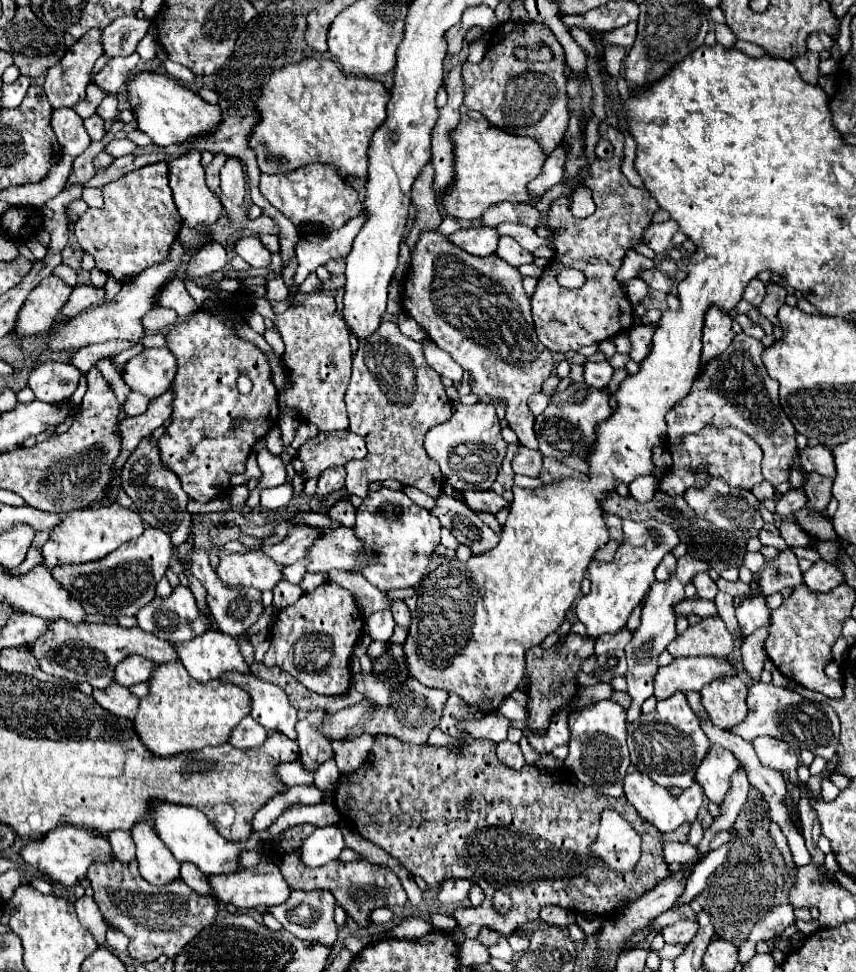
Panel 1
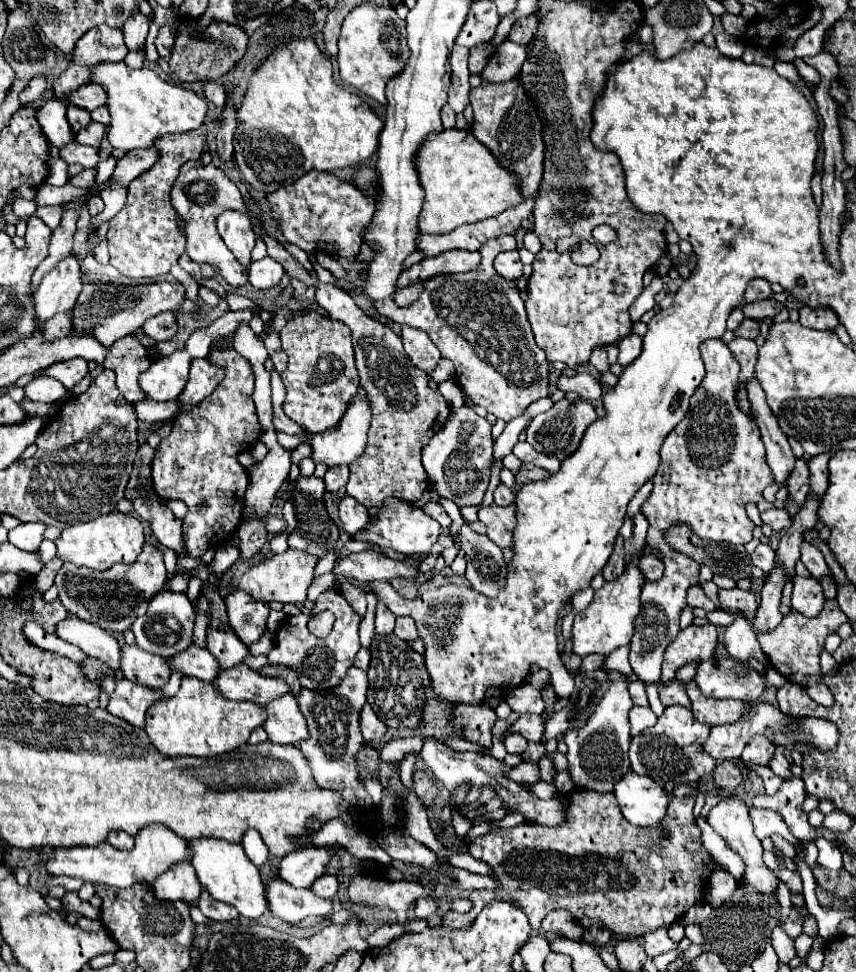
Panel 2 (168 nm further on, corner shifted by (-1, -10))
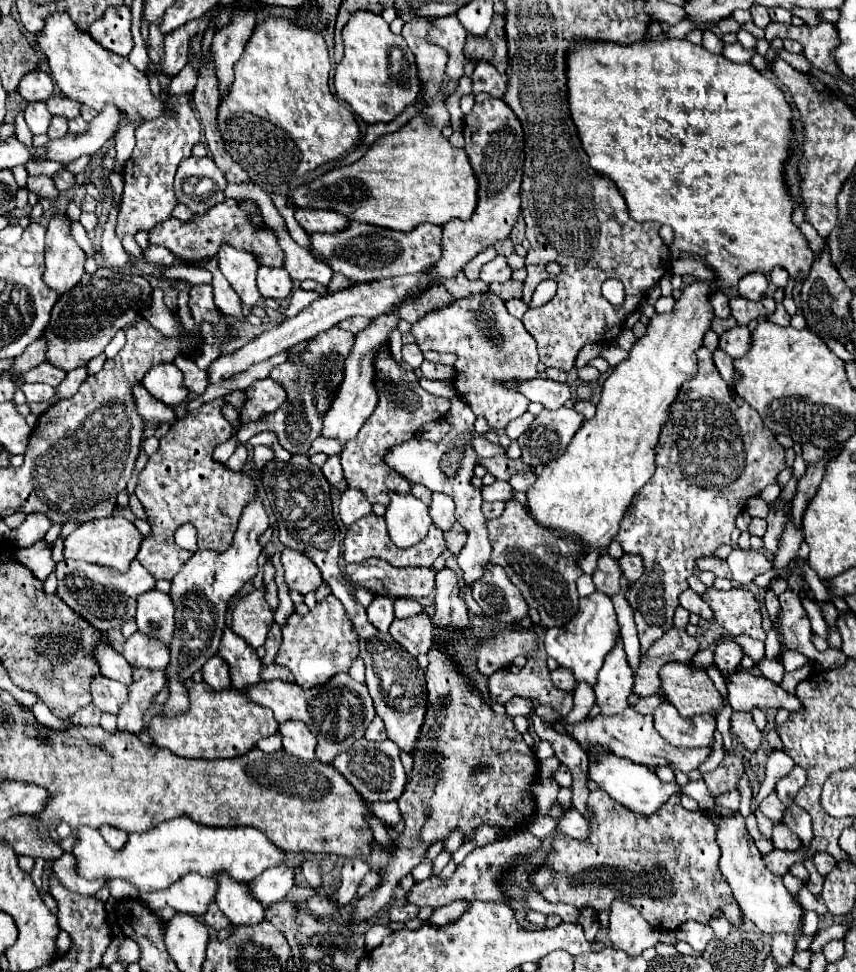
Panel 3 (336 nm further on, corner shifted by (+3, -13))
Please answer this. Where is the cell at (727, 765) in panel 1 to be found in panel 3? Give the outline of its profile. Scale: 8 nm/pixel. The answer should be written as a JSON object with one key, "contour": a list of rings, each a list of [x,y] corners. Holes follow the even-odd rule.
{"contour":[[[715,808],[715,812],[717,814],[713,816],[713,822],[717,822],[717,826],[719,826],[717,842],[721,846],[719,870],[725,876],[725,880],[729,882],[733,896],[735,896],[745,920],[751,920],[765,934],[779,934],[779,932],[797,934],[799,924],[801,924],[801,916],[803,916],[803,908],[787,892],[783,878],[775,876],[767,870],[753,838],[745,832],[747,830],[745,818],[739,812],[729,812],[729,810],[719,812],[719,808]]]}

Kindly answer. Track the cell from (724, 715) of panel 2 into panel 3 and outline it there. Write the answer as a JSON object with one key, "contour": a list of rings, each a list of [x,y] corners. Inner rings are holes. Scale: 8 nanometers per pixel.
{"contour":[[[669,662],[661,668],[661,692],[667,702],[685,718],[695,714],[717,714],[723,698],[705,670],[693,668],[691,662]]]}

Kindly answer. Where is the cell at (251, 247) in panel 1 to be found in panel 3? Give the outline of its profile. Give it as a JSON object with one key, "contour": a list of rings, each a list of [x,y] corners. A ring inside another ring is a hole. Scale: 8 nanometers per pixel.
{"contour":[[[261,266],[257,274],[257,286],[263,296],[271,296],[275,300],[283,300],[293,290],[293,280],[285,268],[269,268]]]}

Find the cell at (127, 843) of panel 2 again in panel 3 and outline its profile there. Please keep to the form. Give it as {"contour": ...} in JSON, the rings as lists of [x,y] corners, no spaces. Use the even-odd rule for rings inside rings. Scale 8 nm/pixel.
{"contour":[[[101,826],[99,832],[101,832],[101,836],[105,838],[105,842],[107,842],[113,850],[123,848],[125,842],[127,842],[127,832],[117,830],[117,828],[113,828],[113,826]]]}

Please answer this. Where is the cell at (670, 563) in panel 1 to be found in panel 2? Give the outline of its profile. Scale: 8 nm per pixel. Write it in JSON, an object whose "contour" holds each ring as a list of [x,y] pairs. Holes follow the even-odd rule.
{"contour":[[[647,553],[647,555],[641,557],[641,569],[643,569],[647,581],[657,581],[657,579],[661,579],[661,573],[665,571],[665,565],[661,563],[661,559]]]}

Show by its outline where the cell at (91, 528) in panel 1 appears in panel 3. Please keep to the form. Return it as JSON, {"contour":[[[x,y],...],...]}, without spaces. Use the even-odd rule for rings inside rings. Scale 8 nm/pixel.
{"contour":[[[123,516],[89,520],[85,524],[79,524],[79,528],[65,538],[65,558],[85,560],[85,562],[101,564],[101,566],[111,566],[119,572],[127,572],[131,560],[135,558],[135,554],[141,546],[141,540],[143,540],[143,536],[135,528],[135,524]]]}

